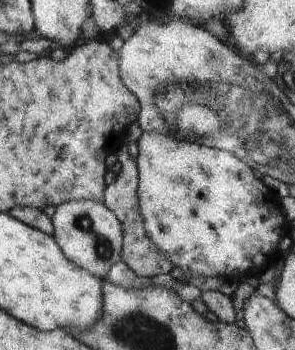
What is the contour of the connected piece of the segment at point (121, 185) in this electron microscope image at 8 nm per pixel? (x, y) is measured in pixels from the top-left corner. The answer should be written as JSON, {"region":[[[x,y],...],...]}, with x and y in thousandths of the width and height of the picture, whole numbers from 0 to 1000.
{"region":[[[420,411],[403,423],[390,423],[376,446],[376,457],[393,457],[410,469],[410,486],[397,500],[373,506],[373,514],[353,543],[349,583],[403,626],[410,657],[417,660],[414,740],[461,786],[481,791],[522,791],[549,783],[569,783],[590,766],[576,751],[576,740],[515,694],[515,683],[502,677],[495,654],[488,654],[488,626],[481,626],[475,603],[475,580],[468,580],[468,526],[471,494],[461,451],[437,440],[434,411]]]}

